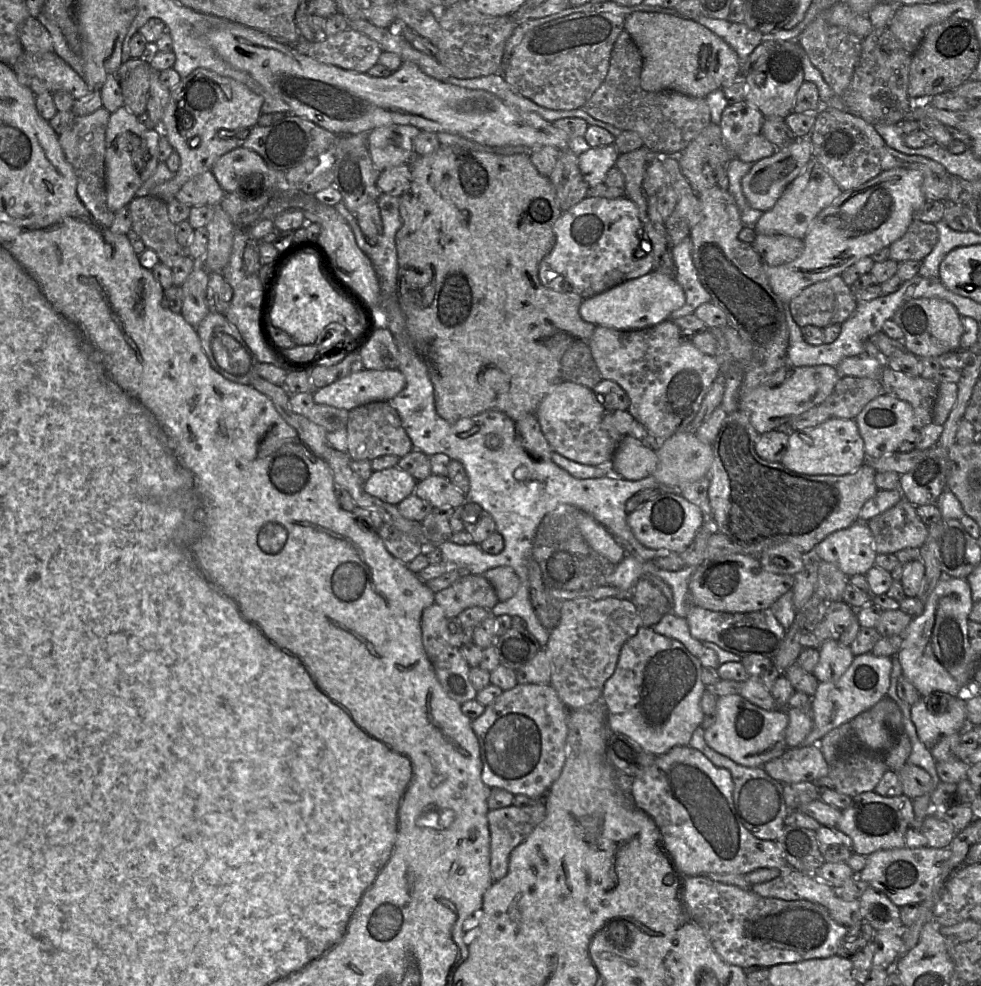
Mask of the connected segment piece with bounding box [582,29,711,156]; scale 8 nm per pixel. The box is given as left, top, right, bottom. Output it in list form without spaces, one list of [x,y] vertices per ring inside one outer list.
[[[624,29],[613,45],[604,81],[582,109],[594,119],[621,131],[636,132],[643,146],[658,155],[677,156],[708,126],[711,121],[710,108],[705,98],[695,98],[675,91],[645,91],[640,84],[642,67],[642,54]]]

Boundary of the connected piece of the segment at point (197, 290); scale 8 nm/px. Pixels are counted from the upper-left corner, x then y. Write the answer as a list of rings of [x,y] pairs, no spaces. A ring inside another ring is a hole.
[[[198,263],[181,286],[183,304],[181,315],[195,329],[210,312],[207,304],[209,272]]]

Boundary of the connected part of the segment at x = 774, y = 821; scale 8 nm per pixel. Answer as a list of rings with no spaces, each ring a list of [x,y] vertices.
[[[699,726],[692,734],[689,747],[700,751],[712,764],[727,769],[733,780],[734,812],[741,824],[756,838],[777,841],[789,810],[786,806],[782,784],[771,778],[762,767],[746,767],[735,763],[711,749],[704,741],[704,729]]]

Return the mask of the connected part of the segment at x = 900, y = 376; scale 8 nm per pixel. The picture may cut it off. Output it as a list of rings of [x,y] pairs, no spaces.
[[[885,364],[881,373],[885,394],[908,402],[914,411],[914,429],[921,430],[932,422],[938,384],[933,379],[910,376]]]

